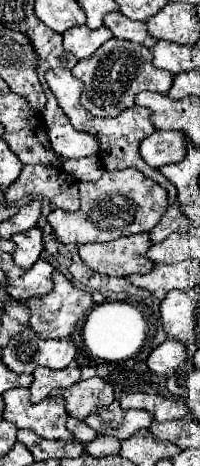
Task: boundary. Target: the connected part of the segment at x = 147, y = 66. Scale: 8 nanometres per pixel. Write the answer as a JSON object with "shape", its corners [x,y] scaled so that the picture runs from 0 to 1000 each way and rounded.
{"shape":[[[555,82],[525,90],[455,124],[395,129],[385,142],[355,150],[375,167],[415,176],[415,202],[405,202],[405,223],[475,249],[515,253],[575,253],[635,232],[675,227],[675,206],[715,193],[745,197],[835,197],[865,180],[865,163],[835,150],[765,146],[755,137],[755,112],[745,103],[705,94],[665,94],[635,86]]]}

